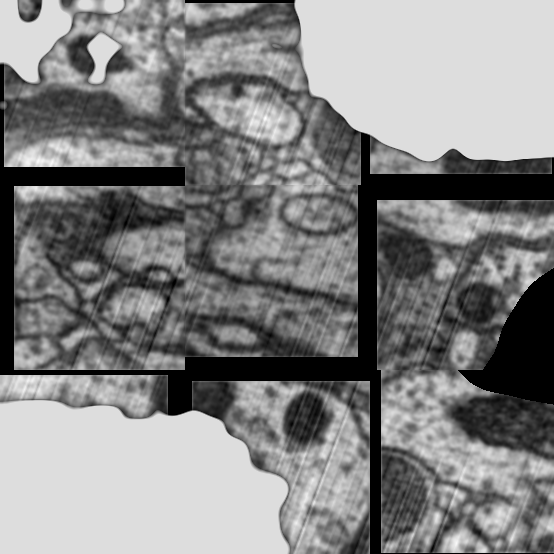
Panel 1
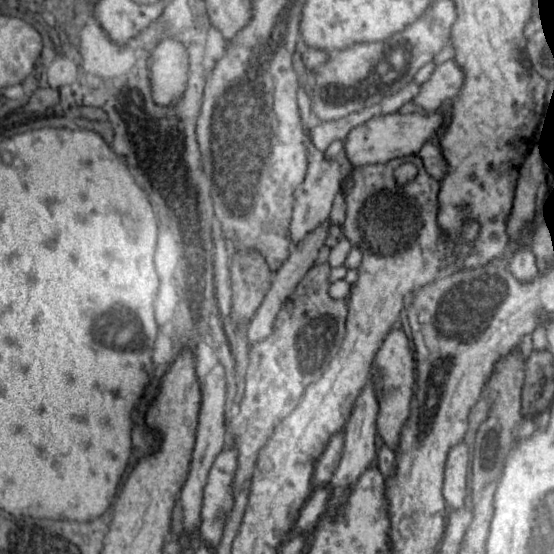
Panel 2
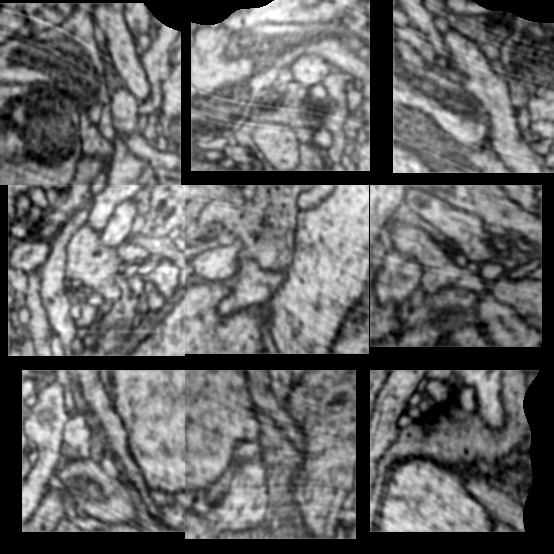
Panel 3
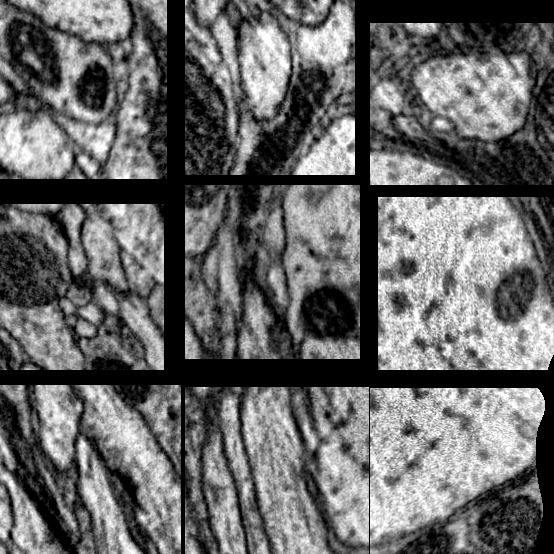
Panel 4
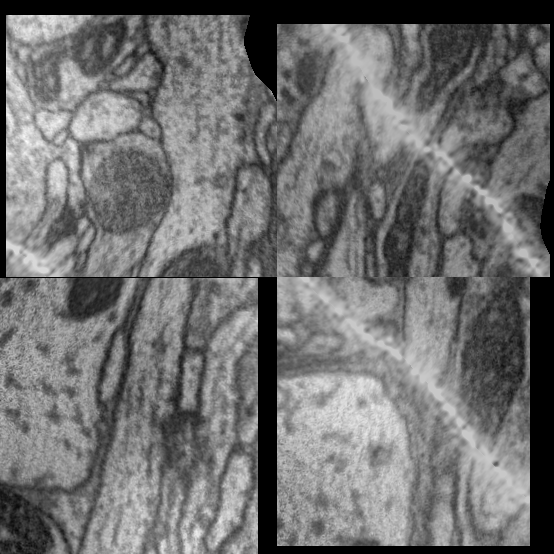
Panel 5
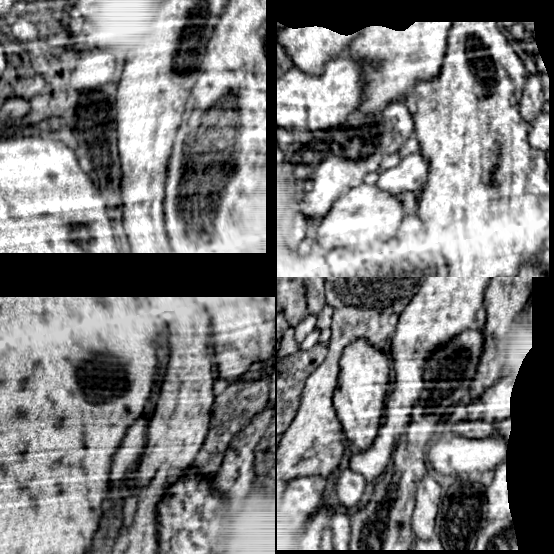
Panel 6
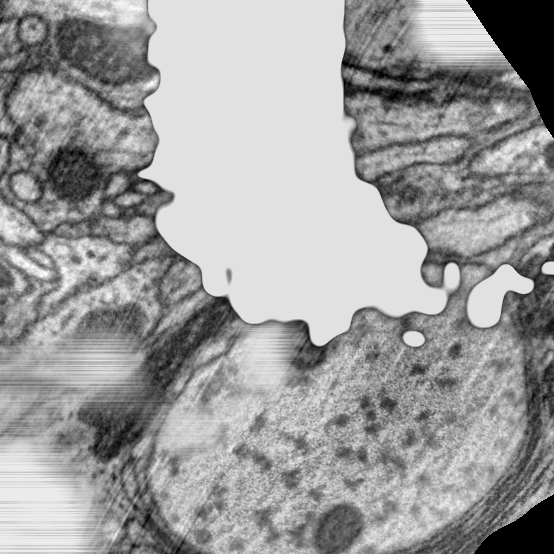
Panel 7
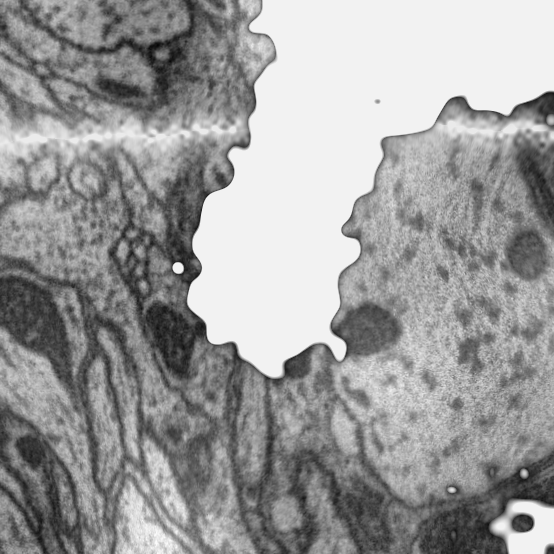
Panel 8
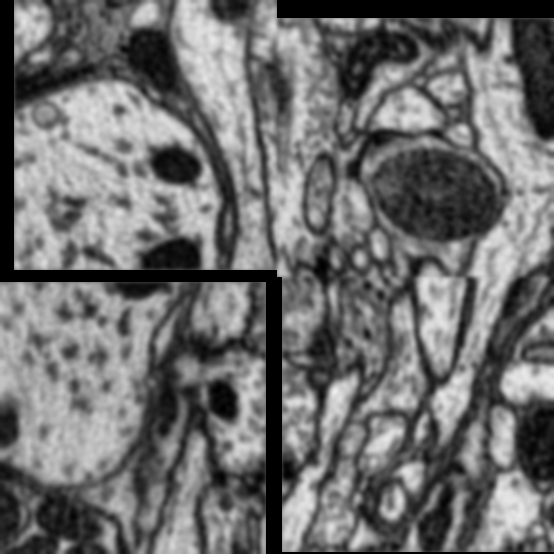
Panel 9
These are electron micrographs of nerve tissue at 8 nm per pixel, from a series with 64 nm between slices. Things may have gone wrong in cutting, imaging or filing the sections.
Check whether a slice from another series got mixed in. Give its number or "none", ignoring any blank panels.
3

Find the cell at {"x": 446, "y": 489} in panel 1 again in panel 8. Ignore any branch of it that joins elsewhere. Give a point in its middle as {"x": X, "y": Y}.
{"x": 40, "y": 177}

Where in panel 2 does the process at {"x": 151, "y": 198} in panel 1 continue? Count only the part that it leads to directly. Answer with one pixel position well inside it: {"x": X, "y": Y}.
{"x": 455, "y": 490}

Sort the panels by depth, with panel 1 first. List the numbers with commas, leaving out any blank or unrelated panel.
1, 9, 6, 5, 4, 2, 7, 8

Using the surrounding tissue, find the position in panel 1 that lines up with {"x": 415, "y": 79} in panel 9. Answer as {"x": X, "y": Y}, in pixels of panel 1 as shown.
{"x": 498, "y": 546}

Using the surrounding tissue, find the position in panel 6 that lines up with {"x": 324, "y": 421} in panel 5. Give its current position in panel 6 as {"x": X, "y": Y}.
{"x": 25, "y": 196}

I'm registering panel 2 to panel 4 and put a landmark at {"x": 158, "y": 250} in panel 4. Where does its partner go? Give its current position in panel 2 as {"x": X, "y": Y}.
{"x": 261, "y": 226}

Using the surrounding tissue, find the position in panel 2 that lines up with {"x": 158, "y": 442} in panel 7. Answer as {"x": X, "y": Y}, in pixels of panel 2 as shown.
{"x": 115, "y": 160}

